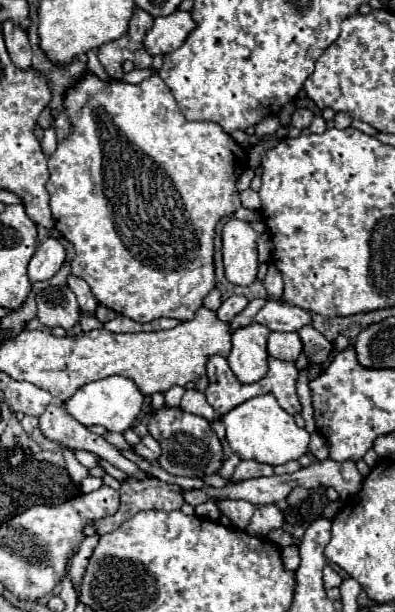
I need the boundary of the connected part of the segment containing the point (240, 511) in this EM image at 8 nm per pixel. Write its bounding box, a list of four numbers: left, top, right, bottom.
[218,499,254,529]

